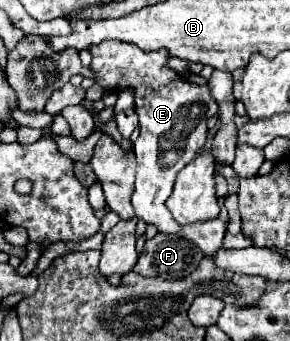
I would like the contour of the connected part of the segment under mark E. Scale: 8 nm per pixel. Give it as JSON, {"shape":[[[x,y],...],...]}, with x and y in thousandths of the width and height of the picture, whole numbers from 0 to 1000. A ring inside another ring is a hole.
{"shape":[[[352,123],[310,141],[317,205],[331,240],[372,264],[407,270],[428,258],[462,258],[469,270],[469,334],[483,340],[483,399],[462,416],[462,446],[476,469],[469,540],[455,563],[455,604],[469,639],[524,657],[559,686],[607,686],[669,710],[710,751],[745,745],[766,721],[779,680],[779,651],[759,639],[717,651],[676,651],[662,663],[621,663],[593,628],[572,616],[572,587],[593,569],[593,545],[621,493],[655,475],[703,428],[717,399],[717,346],[752,340],[752,305],[724,276],[717,252],[676,252],[634,240],[600,205],[572,194],[572,152],[497,152],[476,135],[428,123]]]}

